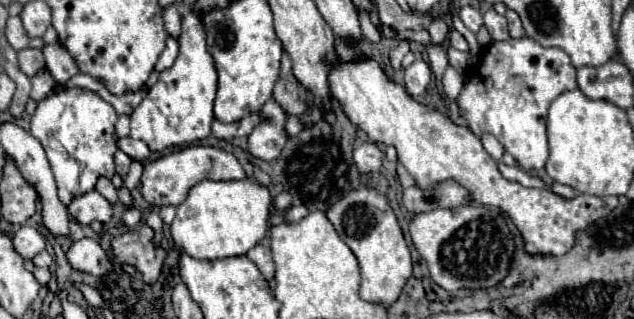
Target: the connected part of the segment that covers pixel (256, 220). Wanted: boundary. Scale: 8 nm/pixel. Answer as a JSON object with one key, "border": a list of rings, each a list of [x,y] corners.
{"border":[[[252,176],[232,182],[202,180],[176,208],[176,218],[170,226],[172,240],[180,250],[198,260],[242,256],[266,236],[270,204],[268,188],[260,186]]]}

